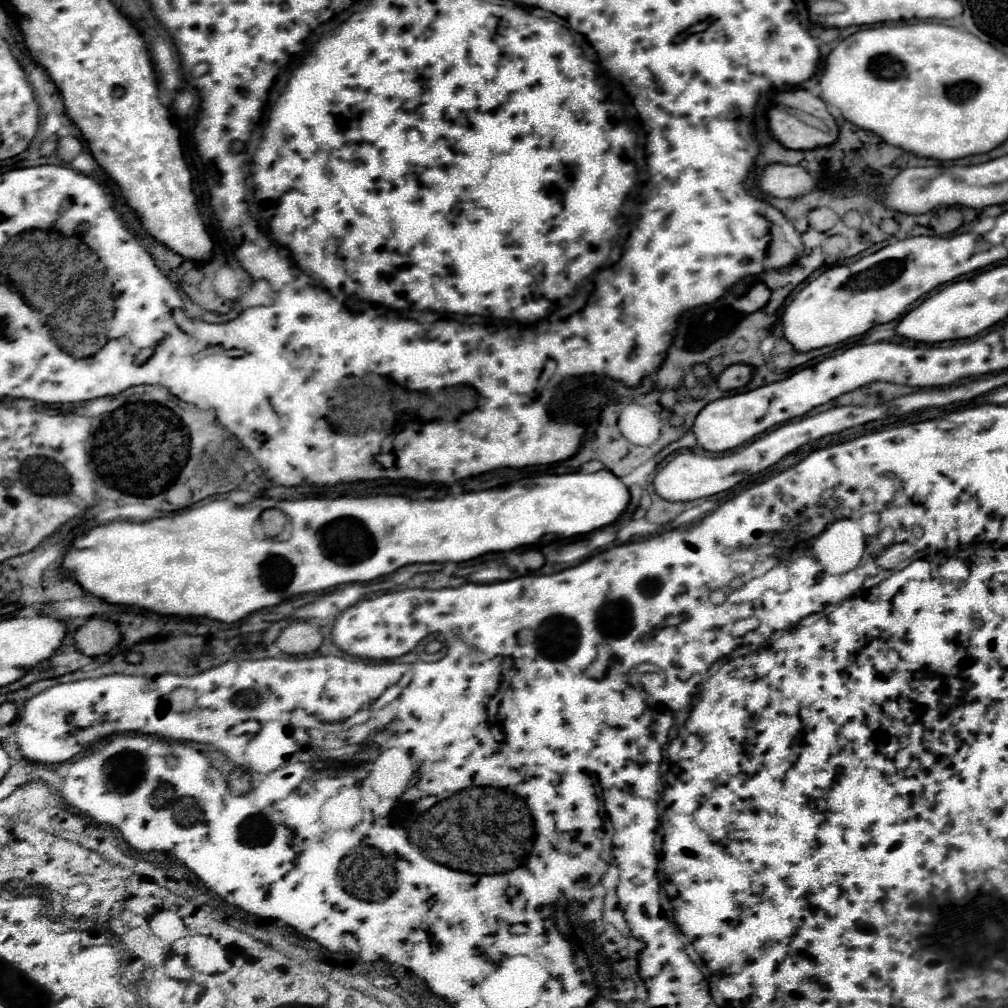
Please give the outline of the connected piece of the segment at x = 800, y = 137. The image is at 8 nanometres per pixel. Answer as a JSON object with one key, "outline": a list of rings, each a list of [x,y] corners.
{"outline":[[[786,90],[774,96],[772,106],[766,110],[766,118],[768,118],[768,128],[772,132],[772,136],[790,150],[806,150],[806,148],[816,148],[816,146],[826,146],[832,144],[838,136],[838,126],[834,122],[834,118],[828,114],[826,104],[810,94],[808,90]]]}

